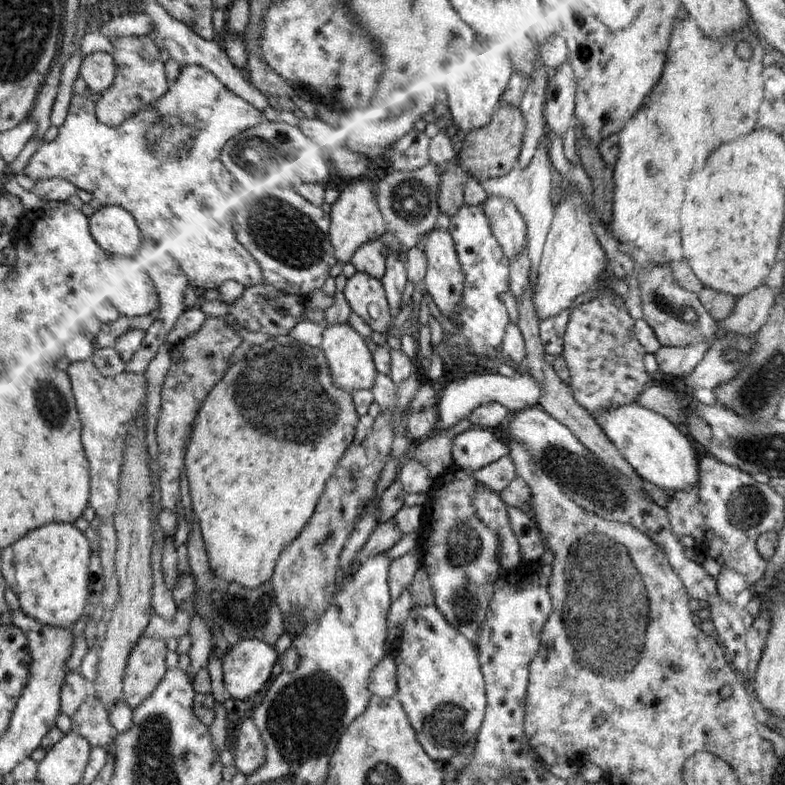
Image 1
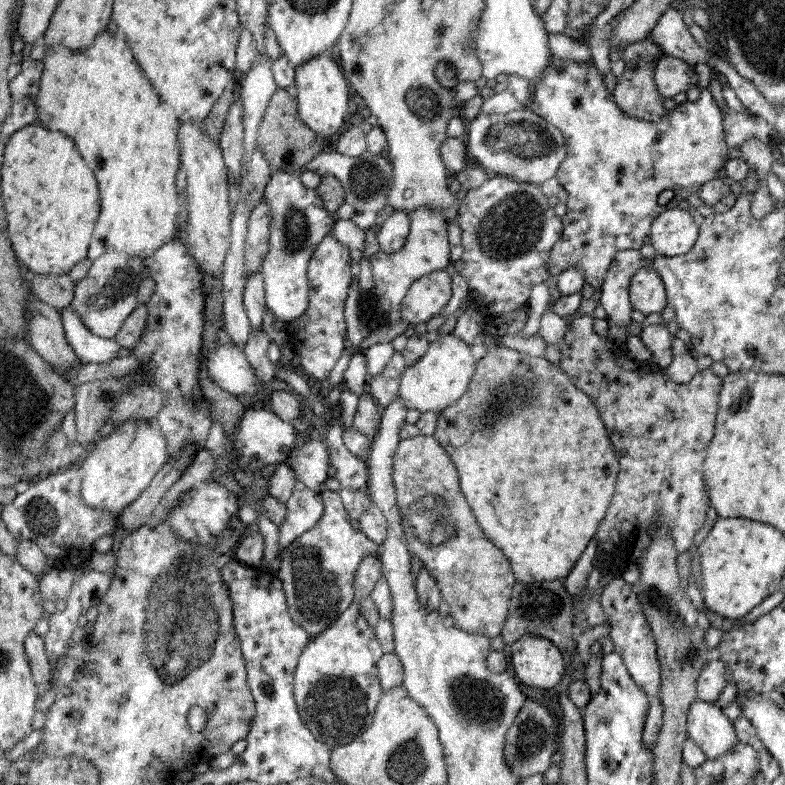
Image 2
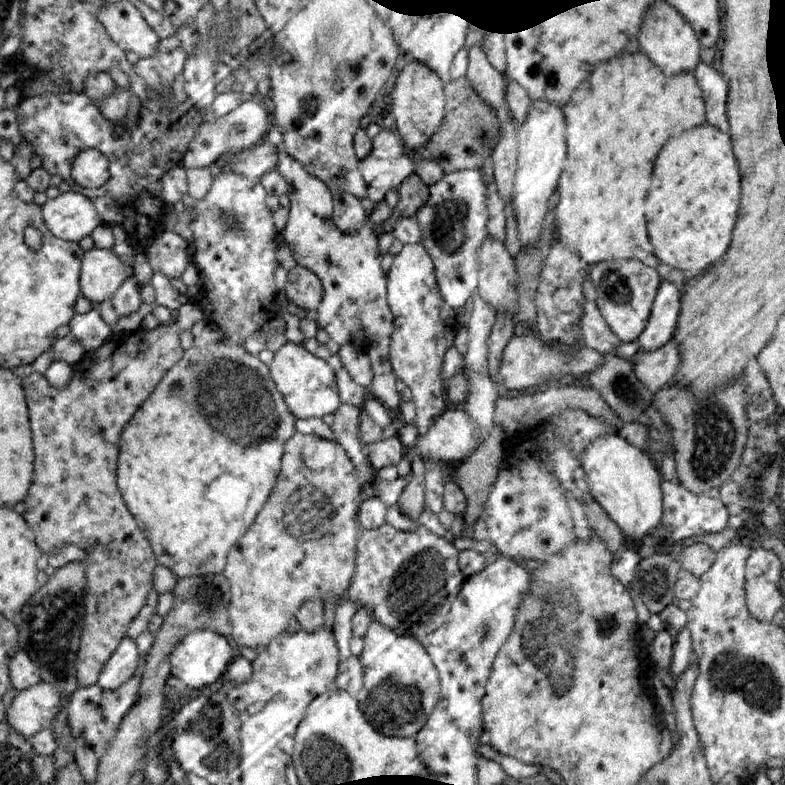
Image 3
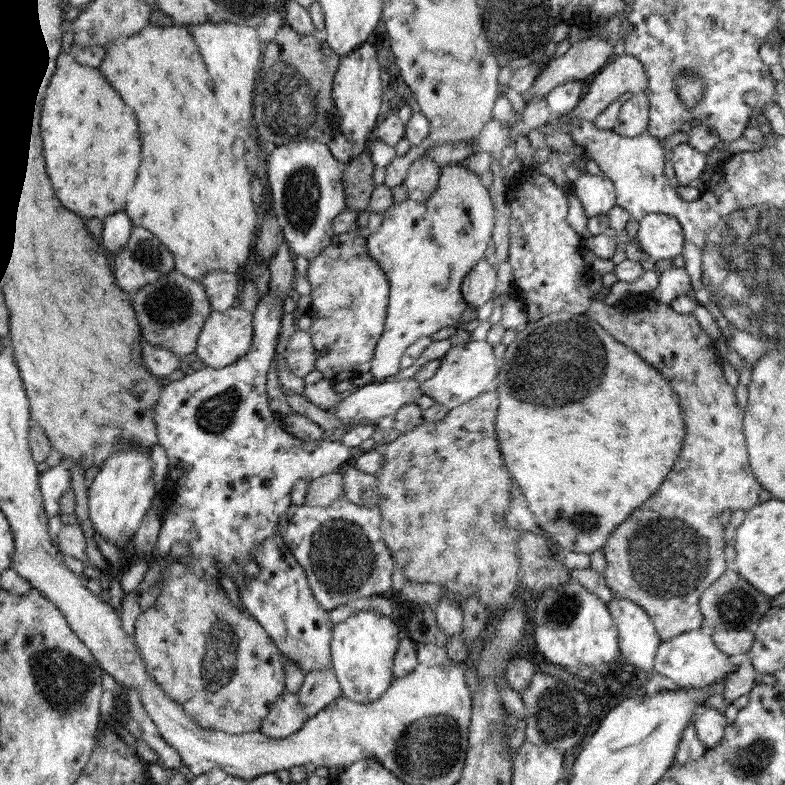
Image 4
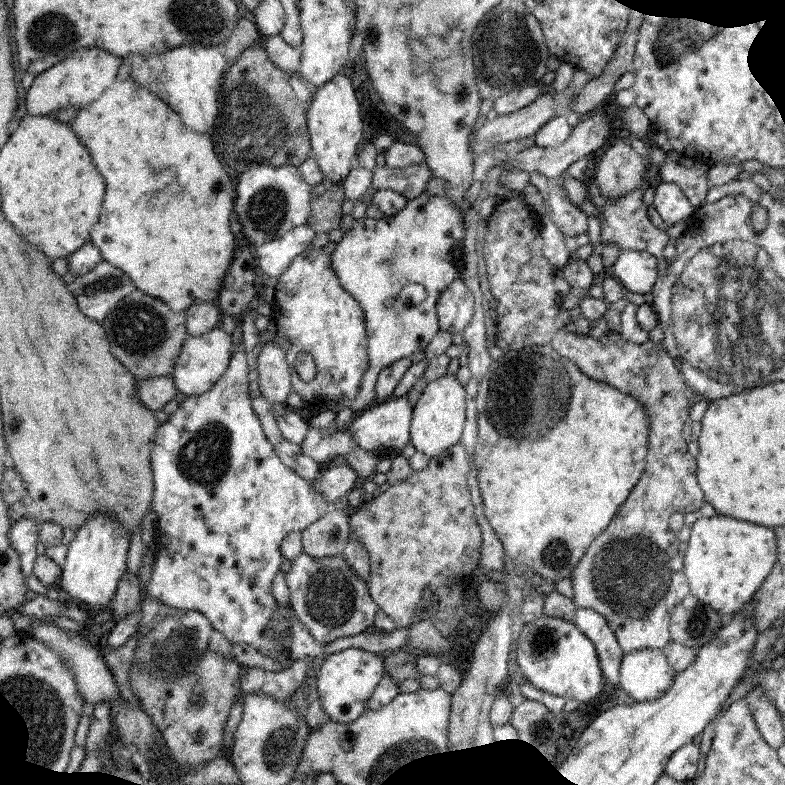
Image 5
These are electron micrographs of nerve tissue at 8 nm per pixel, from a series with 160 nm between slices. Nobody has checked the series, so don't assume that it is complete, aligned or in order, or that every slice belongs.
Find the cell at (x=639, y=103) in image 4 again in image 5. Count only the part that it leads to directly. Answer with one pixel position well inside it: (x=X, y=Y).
(x=622, y=169)

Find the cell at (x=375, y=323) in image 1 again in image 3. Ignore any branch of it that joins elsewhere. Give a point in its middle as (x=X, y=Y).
(x=301, y=287)

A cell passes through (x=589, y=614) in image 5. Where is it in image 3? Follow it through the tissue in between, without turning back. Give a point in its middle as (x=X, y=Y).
(x=120, y=667)

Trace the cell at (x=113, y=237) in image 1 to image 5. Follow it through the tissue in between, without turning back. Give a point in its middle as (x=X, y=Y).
(x=669, y=200)

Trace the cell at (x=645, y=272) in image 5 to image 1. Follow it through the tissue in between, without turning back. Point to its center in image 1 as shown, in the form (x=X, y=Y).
(x=132, y=291)

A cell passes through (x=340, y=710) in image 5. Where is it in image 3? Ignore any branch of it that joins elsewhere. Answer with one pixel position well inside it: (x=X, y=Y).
(x=399, y=686)

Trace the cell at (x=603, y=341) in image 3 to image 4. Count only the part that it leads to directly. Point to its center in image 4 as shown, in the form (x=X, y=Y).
(x=222, y=287)

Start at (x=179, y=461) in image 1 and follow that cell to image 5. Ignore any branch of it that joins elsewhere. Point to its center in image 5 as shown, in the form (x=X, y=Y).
(x=632, y=575)

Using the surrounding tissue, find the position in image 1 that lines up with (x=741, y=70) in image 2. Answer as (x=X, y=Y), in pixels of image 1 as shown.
(x=37, y=63)

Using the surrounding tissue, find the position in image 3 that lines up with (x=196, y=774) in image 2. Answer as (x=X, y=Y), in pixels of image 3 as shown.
(x=538, y=774)

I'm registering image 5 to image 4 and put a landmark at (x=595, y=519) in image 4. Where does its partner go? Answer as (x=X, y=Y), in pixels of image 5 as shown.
(x=559, y=555)

